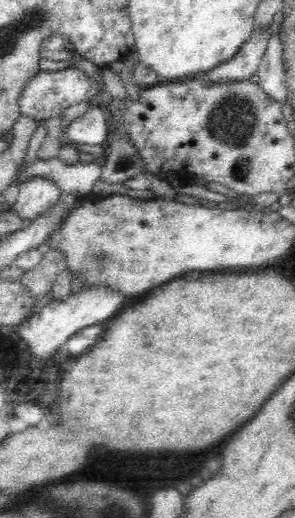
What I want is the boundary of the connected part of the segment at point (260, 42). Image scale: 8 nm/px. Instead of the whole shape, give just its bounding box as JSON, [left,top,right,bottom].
[201,25,272,81]

